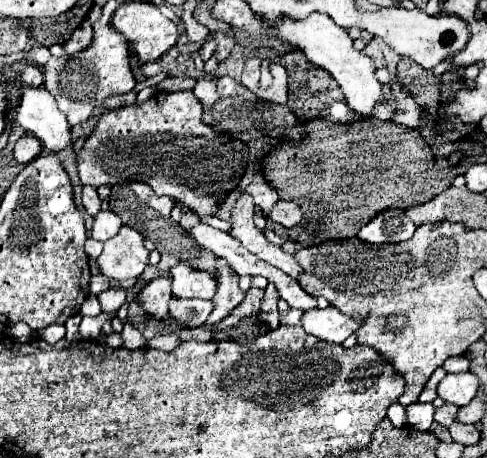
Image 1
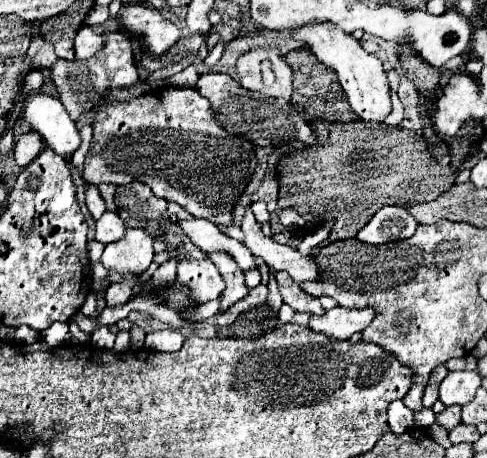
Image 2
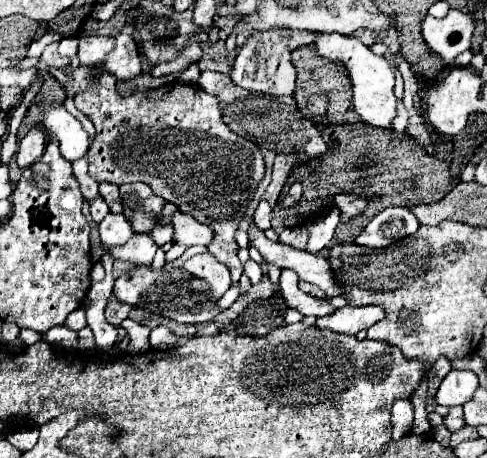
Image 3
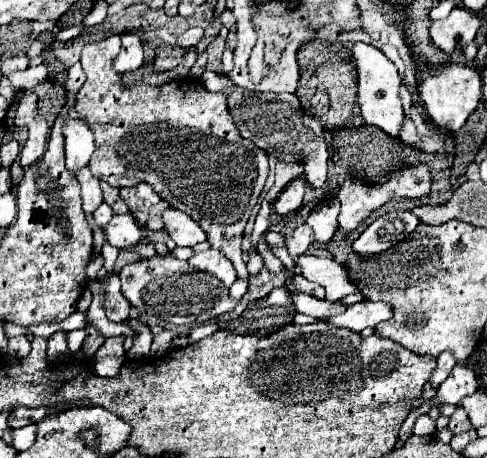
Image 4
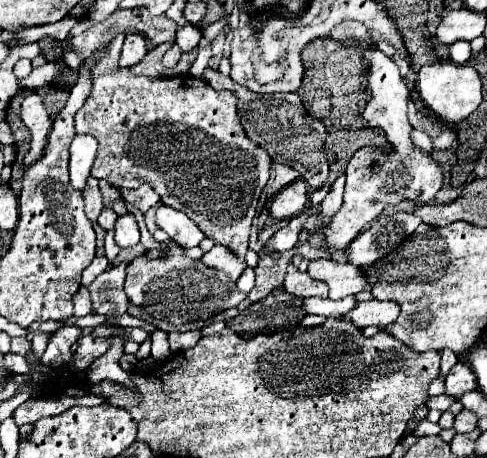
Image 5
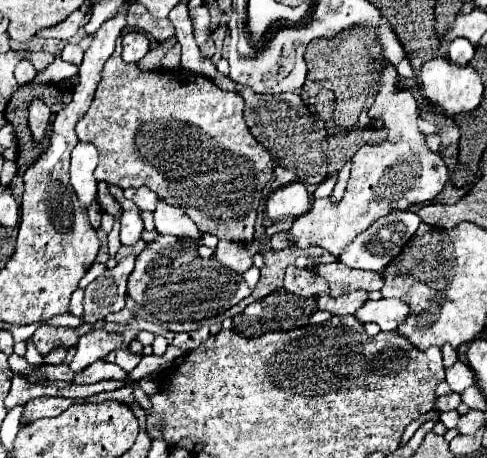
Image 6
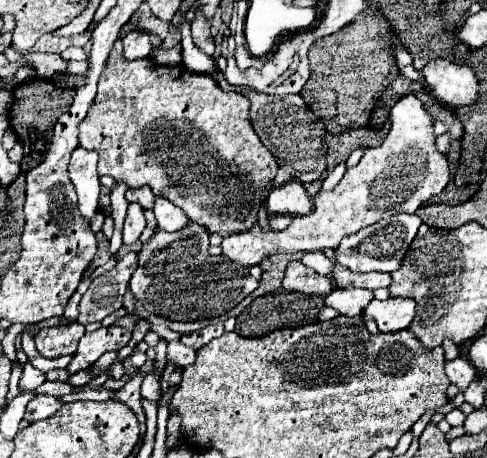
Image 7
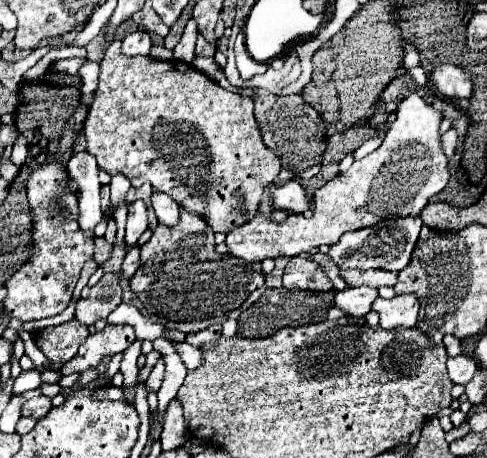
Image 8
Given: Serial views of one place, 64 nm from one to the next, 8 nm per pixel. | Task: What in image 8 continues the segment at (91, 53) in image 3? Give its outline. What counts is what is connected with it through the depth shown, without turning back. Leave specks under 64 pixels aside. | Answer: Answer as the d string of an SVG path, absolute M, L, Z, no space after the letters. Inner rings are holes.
M114 40L106 52L104 52L104 60L100 62L100 80L98 80L98 90L94 94L94 100L88 108L88 116L84 122L84 138L86 138L86 150L90 154L96 156L98 160L98 168L102 168L104 172L108 172L110 176L114 174L124 174L130 184L134 188L140 188L144 182L150 182L152 188L156 192L164 192L168 194L172 200L176 200L178 206L182 206L184 210L188 210L190 214L196 214L200 218L204 218L208 222L208 226L214 232L224 232L228 234L232 228L238 228L242 224L246 224L248 220L252 220L258 212L258 204L260 204L260 196L264 192L264 188L278 176L280 172L280 160L278 156L264 146L260 132L258 132L258 124L254 120L254 104L252 98L236 94L236 92L228 92L222 86L218 86L214 80L210 80L206 74L196 72L190 64L186 62L160 62L154 60L150 56L138 56L138 58L128 58L122 54L120 50L120 40Z

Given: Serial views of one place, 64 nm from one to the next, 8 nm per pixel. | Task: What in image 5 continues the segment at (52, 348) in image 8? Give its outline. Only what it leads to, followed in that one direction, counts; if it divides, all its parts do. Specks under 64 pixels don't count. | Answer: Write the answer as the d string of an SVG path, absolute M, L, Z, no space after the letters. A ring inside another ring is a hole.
M36 332L34 334L34 340L32 340L32 352L36 358L40 358L46 350L46 344L48 344L48 338L50 334L44 334L44 332Z

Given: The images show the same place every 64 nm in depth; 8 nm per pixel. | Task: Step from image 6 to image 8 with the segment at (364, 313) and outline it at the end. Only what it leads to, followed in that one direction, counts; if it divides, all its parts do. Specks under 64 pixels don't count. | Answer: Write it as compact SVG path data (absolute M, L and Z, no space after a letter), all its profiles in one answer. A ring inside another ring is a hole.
M412 294L406 296L394 296L390 300L376 298L372 304L372 310L380 314L380 328L394 330L398 326L412 328L418 318L418 300Z

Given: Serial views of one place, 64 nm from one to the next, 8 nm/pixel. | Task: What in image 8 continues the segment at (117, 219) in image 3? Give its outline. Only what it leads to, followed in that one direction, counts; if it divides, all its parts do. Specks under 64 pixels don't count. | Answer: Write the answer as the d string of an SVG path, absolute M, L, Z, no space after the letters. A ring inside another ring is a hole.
M136 200L130 204L128 210L128 222L126 222L126 244L128 246L136 246L138 238L142 236L142 232L148 228L148 220L146 220L146 206L142 200Z

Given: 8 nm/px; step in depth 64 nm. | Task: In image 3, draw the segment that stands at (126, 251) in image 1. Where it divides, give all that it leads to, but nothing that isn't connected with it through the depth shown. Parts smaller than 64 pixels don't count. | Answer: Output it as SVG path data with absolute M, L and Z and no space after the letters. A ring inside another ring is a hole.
M134 232L130 236L130 240L122 246L110 246L108 248L112 260L126 262L132 266L150 266L156 250L158 250L158 246L150 238L150 234L142 234L142 232Z

